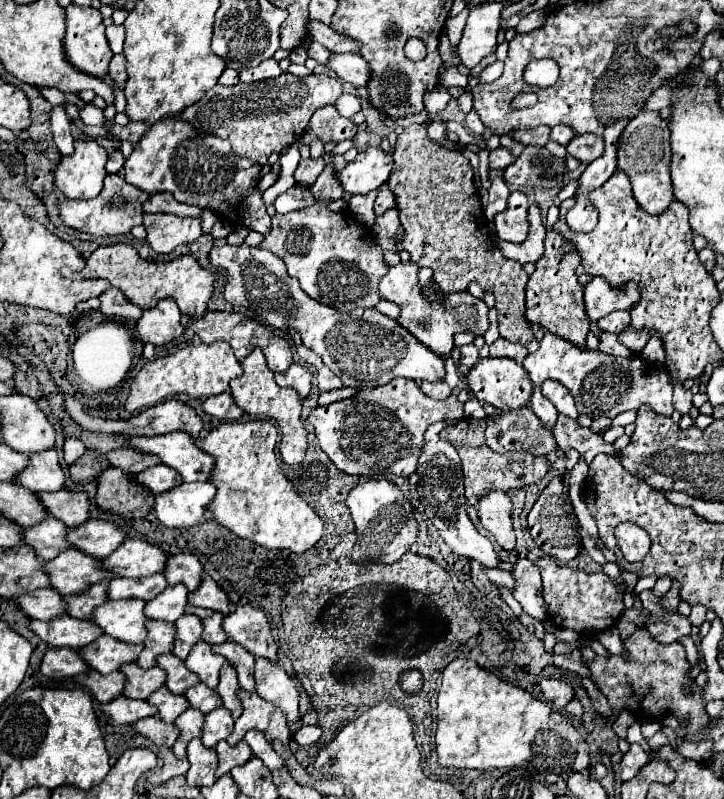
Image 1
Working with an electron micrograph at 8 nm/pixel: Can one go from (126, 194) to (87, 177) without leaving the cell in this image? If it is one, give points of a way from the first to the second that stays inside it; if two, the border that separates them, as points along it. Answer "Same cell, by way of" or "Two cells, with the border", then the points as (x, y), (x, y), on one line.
Two cells, with the border (64, 198), (86, 200), (97, 197), (100, 194), (100, 191), (102, 191), (103, 189), (103, 182), (107, 174)

